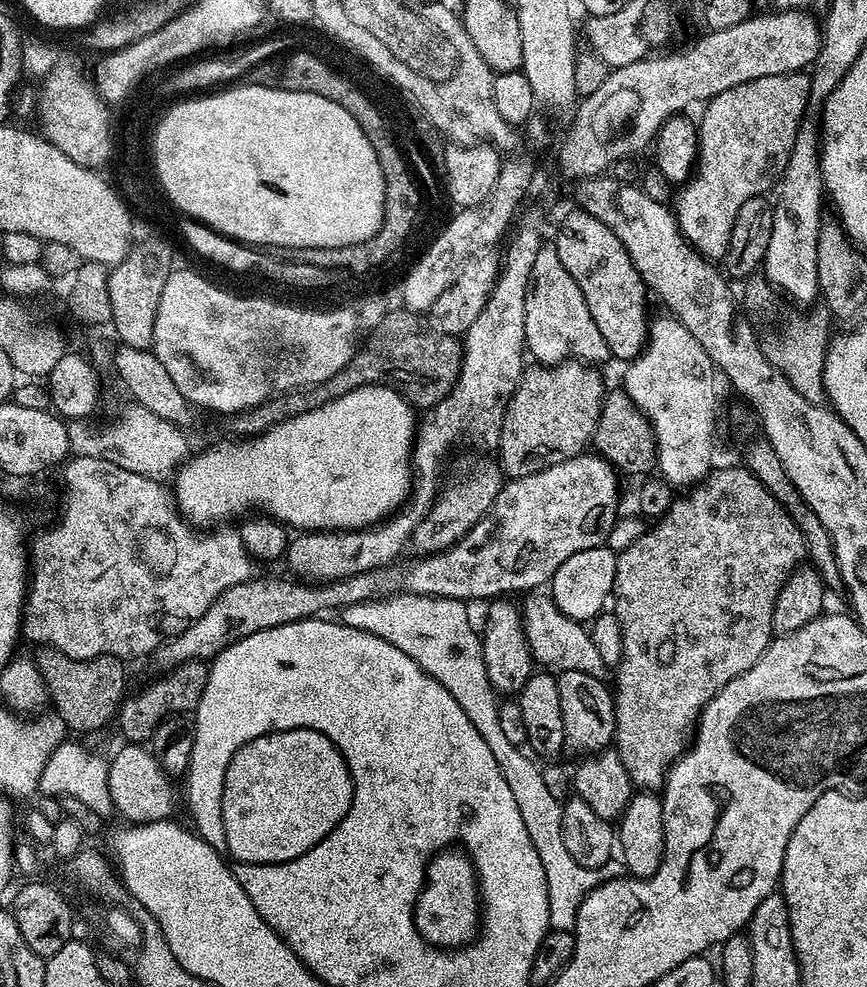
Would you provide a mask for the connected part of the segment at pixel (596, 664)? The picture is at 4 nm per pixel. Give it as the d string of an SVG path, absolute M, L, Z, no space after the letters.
M532 592L524 599L526 599L524 604L521 603L520 606L521 624L533 657L539 663L541 661L554 666L556 670L580 671L603 681L609 677L610 666L598 653L591 633L579 621L562 614L552 598L545 593L542 595L542 592Z

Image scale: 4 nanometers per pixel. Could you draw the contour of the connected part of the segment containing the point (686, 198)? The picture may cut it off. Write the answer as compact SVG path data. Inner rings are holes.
M807 71L786 72L742 82L742 86L722 90L722 94L707 101L708 109L698 120L698 167L674 196L674 215L680 232L697 252L709 258L727 257L730 232L738 210L742 210L742 202L765 195L767 188L783 177L786 162L794 150L794 138L809 111L811 89L812 77Z

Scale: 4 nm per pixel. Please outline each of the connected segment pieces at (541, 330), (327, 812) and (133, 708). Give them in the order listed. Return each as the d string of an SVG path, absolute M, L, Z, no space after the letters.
M558 262L544 263L537 263L532 269L532 279L528 282L526 294L524 342L531 359L533 356L536 359L533 361L544 366L563 364L569 358L596 366L599 360L609 359L606 342L602 334L598 334L594 318L590 318L590 306L586 306L586 298L582 298L578 282L570 278L570 270Z
M284 726L278 732L271 732L265 736L254 736L250 742L243 744L230 758L230 766L226 766L224 788L220 792L218 814L222 818L222 826L224 827L227 855L233 861L241 864L281 864L282 862L290 862L294 858L306 854L306 850L310 850L318 842L322 842L322 838L326 838L326 834L330 834L330 830L334 830L334 826L338 826L338 822L342 822L342 818L346 818L351 805L352 775L342 758L342 754L334 746L334 742L330 742L330 738L326 738L326 734L322 734L313 728Z
M187 660L184 664L169 667L165 676L146 685L137 696L129 695L118 709L118 724L120 720L120 732L125 736L123 739L130 744L143 745L151 741L154 730L167 716L195 713L206 690L208 670L209 665L203 660Z

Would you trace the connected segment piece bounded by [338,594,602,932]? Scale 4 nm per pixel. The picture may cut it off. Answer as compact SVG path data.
M399 595L392 596L389 600L373 598L363 600L360 604L347 604L339 609L339 623L345 624L347 628L374 634L390 642L390 646L398 646L398 650L418 662L420 669L430 674L430 678L450 690L454 702L462 706L466 718L470 718L470 723L474 725L474 730L478 730L486 746L490 746L494 762L498 762L498 770L502 770L502 778L506 778L510 791L514 793L514 803L522 814L522 822L530 834L530 842L534 842L534 850L538 850L542 870L546 870L546 894L550 902L549 929L572 932L576 926L580 904L588 891L601 883L602 872L598 868L578 866L578 862L570 858L570 850L566 850L566 842L562 842L560 833L561 805L558 800L556 804L556 796L552 793L547 778L540 773L539 766L535 764L537 761L521 745L510 742L502 731L498 718L498 694L490 686L490 678L486 678L481 637L468 621L469 605L465 601L445 596Z

